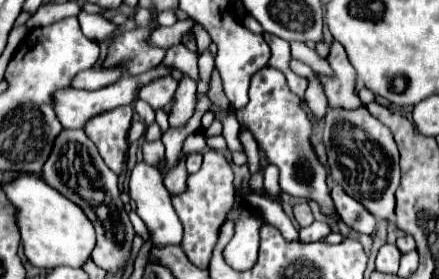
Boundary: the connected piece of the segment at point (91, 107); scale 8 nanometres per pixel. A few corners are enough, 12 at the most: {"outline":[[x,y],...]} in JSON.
{"outline":[[168,66],[116,84],[54,96],[64,128],[84,128],[94,116],[130,104],[144,80],[168,76]]}

